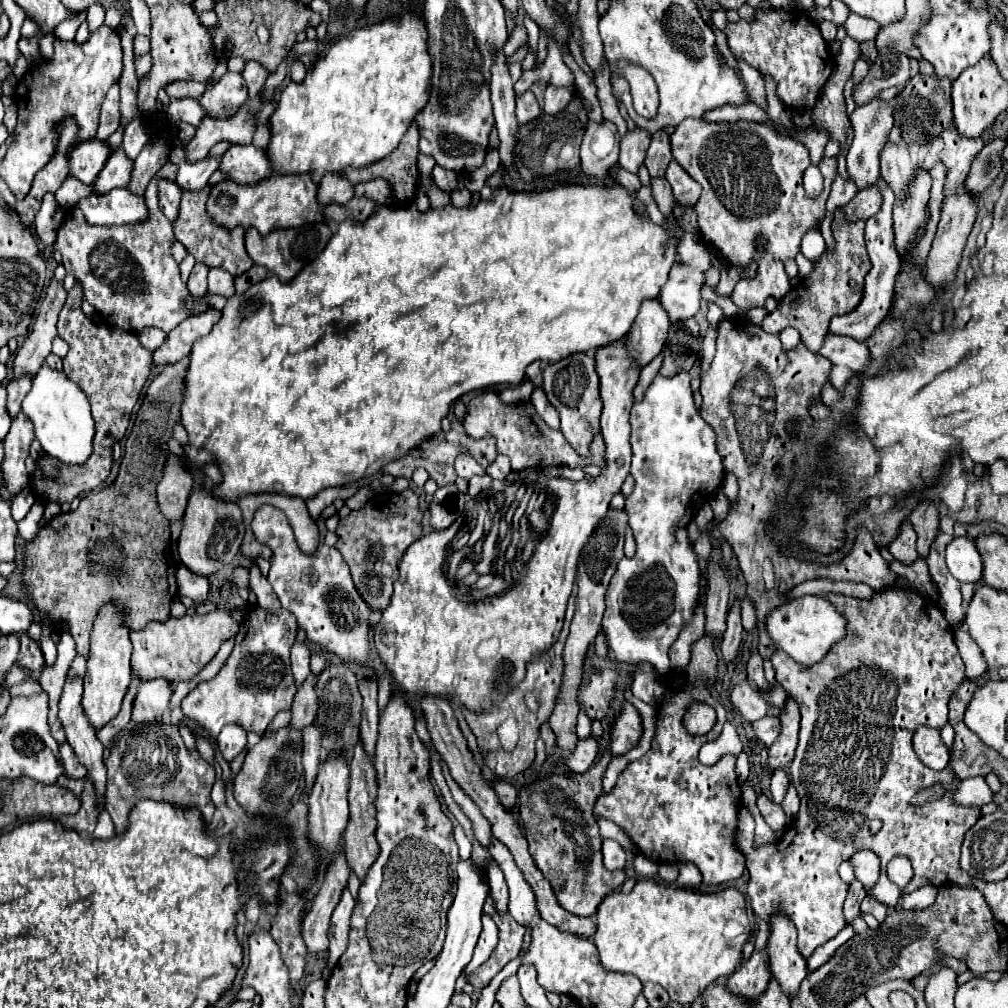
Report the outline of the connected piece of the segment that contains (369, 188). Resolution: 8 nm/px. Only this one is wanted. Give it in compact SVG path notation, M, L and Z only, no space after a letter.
M370 180L370 182L364 182L364 184L356 184L354 196L372 198L378 204L390 204L394 200L390 184L386 180Z

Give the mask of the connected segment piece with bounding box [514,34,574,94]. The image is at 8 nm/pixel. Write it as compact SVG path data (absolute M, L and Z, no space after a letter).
M552 34L548 36L548 56L542 62L542 66L538 66L536 70L530 70L530 72L522 72L522 76L514 88L518 94L522 94L524 90L530 89L532 82L552 82L558 86L566 86L566 84L572 86L574 84L574 74L562 62L560 46L552 40Z

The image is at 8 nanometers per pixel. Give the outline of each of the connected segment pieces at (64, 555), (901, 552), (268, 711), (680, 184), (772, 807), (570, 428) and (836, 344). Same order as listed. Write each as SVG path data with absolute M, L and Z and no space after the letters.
M190 356L182 358L178 364L164 368L148 386L144 402L140 406L138 418L134 422L132 434L126 440L126 454L122 460L120 474L114 484L104 490L88 492L78 510L60 514L50 520L38 534L34 542L28 544L28 556L24 566L24 584L36 602L36 608L42 614L50 614L54 628L62 628L62 622L70 624L70 632L76 640L76 650L82 656L88 656L90 648L90 628L98 608L106 602L116 602L124 606L128 614L130 630L142 630L148 622L164 622L170 616L170 602L178 594L176 586L176 562L170 552L170 522L158 512L156 504L156 484L162 478L162 466L168 456L168 440L176 424L180 424L180 404L184 392L186 366Z
M910 522L902 524L898 538L890 544L890 554L906 566L916 562L916 558L918 558L918 554L916 554L916 532L914 532Z
M252 606L234 640L234 650L222 670L208 682L198 684L184 700L182 710L194 716L212 736L226 724L238 724L244 730L264 734L280 710L290 710L294 700L294 676L290 670L290 644L296 640L296 618L286 608L278 612Z
M674 160L668 164L666 180L670 182L674 200L680 206L696 206L696 202L700 198L700 186L696 184L696 180L686 176L686 172L682 172L682 168L678 168L678 164L674 164Z
M764 794L758 796L758 810L762 814L762 818L766 820L766 824L774 830L776 836L784 834L786 828L788 828L788 818L786 814L782 812L780 806L776 806L772 800L768 800Z
M572 354L560 362L548 364L542 372L544 376L544 392L550 400L550 404L560 414L562 434L568 440L568 444L586 458L590 440L596 432L600 432L600 414L602 414L602 402L600 402L600 380L594 368L594 356L590 354Z
M828 334L824 338L824 344L818 350L818 354L832 362L830 384L840 392L844 390L848 378L860 374L870 362L870 352L864 342L836 334Z

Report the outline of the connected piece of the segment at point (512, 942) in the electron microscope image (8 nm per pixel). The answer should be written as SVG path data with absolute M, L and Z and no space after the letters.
M490 896L486 898L484 914L490 916L498 926L498 944L496 944L496 950L490 954L490 958L468 976L468 984L472 984L476 990L482 990L484 986L488 986L488 982L510 960L518 958L522 948L522 936L524 936L524 926L518 924L510 914L500 914Z

